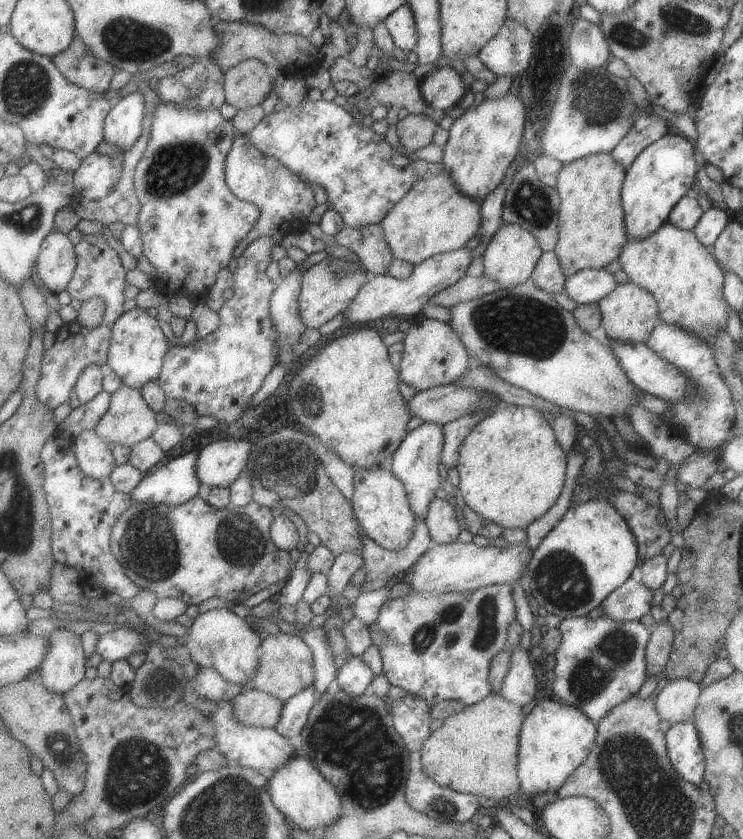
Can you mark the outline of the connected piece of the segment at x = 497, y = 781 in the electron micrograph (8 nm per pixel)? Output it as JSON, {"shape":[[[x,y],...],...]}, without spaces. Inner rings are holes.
{"shape":[[[490,693],[476,704],[465,705],[461,712],[445,718],[437,730],[433,730],[425,740],[421,751],[421,767],[423,772],[436,781],[437,784],[447,786],[454,792],[468,793],[493,799],[497,805],[503,805],[508,796],[519,790],[517,779],[517,752],[519,730],[525,714],[519,704],[508,702],[498,693]]]}

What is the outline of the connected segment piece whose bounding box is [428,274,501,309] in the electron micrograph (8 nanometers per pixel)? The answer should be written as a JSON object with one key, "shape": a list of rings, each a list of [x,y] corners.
{"shape":[[[485,274],[477,277],[464,275],[450,288],[436,294],[429,300],[428,304],[435,304],[435,306],[442,306],[447,309],[449,306],[455,306],[457,302],[472,300],[500,289],[501,286],[497,284],[497,280],[491,280]]]}

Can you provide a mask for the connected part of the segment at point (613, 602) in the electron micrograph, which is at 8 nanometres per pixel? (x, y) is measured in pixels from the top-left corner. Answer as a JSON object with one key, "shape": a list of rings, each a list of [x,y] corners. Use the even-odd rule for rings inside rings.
{"shape":[[[629,578],[607,595],[600,606],[603,615],[615,622],[639,621],[645,614],[650,614],[652,598],[653,591]]]}

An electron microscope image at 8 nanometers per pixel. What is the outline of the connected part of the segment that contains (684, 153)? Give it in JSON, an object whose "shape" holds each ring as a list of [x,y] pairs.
{"shape":[[[670,131],[635,156],[625,171],[625,180],[620,189],[626,237],[641,240],[668,222],[673,206],[684,197],[685,192],[695,186],[694,148],[689,140]]]}

